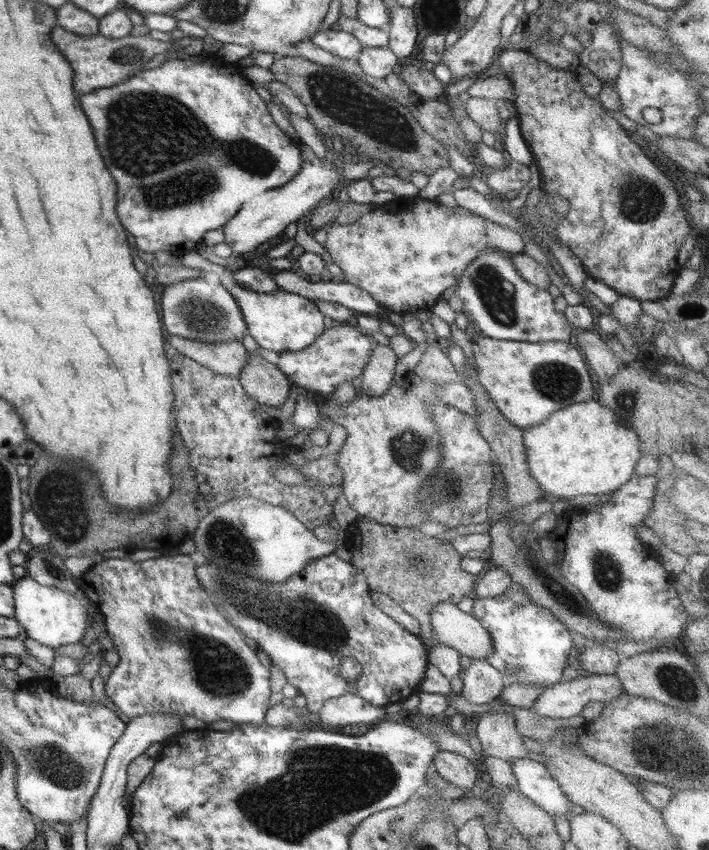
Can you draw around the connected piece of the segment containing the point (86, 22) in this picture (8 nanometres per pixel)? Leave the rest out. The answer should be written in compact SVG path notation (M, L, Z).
M65 3L56 12L58 27L76 33L78 35L98 35L100 30L99 17L96 17L86 10L77 8L74 3Z

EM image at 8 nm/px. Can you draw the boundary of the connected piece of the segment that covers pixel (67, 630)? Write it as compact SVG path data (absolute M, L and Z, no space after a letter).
M24 576L15 580L11 587L14 595L14 618L28 637L50 648L82 640L88 628L88 606L92 604L79 585L76 593L68 594L68 591L42 586L32 577Z

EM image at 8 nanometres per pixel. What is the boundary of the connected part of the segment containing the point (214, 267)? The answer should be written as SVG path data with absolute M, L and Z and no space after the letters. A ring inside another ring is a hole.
M197 251L187 252L179 255L179 257L182 265L188 266L188 268L198 269L200 272L209 270L214 274L218 274L222 285L228 286L226 289L234 295L236 304L242 311L248 334L254 338L261 348L278 354L284 352L296 353L311 346L316 341L316 338L325 331L324 314L318 310L314 301L308 300L308 298L304 298L300 294L282 289L274 290L270 294L248 290L235 282L229 267L224 268L218 264L212 264Z

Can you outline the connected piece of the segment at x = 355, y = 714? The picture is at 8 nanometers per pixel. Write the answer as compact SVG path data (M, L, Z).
M351 693L326 700L319 714L322 722L334 726L370 724L370 722L380 722L384 716L388 716L384 706L370 705Z

